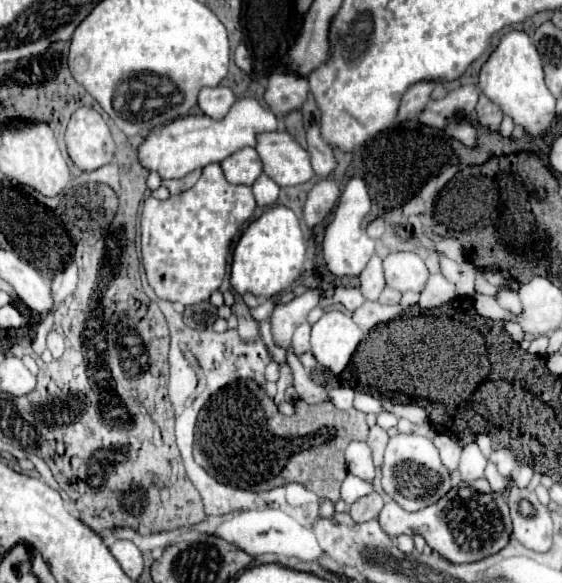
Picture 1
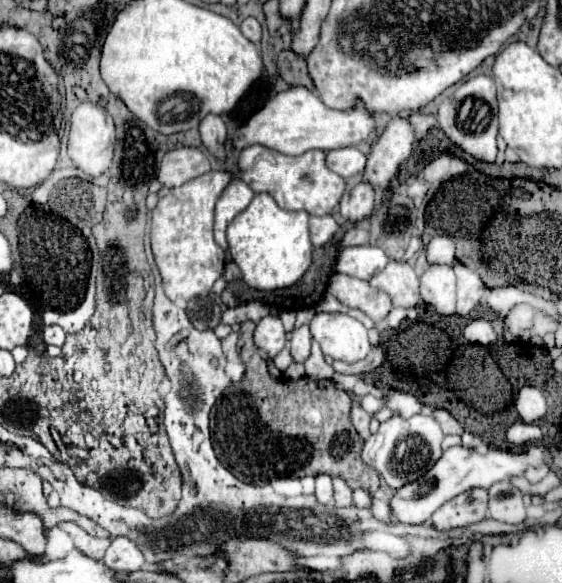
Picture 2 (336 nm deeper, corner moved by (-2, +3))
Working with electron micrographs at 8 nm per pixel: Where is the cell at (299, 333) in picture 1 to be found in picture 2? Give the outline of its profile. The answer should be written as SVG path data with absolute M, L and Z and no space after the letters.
M307 325L299 327L293 331L291 337L291 357L297 363L303 363L309 357L309 349L311 349L311 331Z

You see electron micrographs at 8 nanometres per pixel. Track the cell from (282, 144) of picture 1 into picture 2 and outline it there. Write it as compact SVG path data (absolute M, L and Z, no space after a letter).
M357 147L333 149L327 153L329 169L347 179L361 175L365 171L365 163L367 163L367 157Z

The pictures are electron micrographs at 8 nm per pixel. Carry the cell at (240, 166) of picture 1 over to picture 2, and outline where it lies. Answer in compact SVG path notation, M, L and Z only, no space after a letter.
M251 145L245 147L239 155L239 171L241 179L255 193L271 193L283 209L305 209L311 215L329 215L333 207L341 201L341 195L345 193L347 185L341 175L331 173L331 169L325 163L325 157L327 153L321 149L309 149L299 157L291 157L263 145Z

